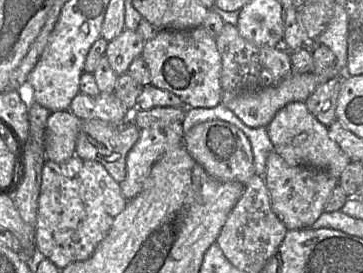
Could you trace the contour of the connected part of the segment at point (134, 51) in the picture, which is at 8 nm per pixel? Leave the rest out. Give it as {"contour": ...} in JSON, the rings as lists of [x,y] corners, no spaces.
{"contour":[[[129,29],[108,43],[105,55],[118,77],[127,73],[131,63],[142,55],[144,45],[145,41],[138,31]]]}

